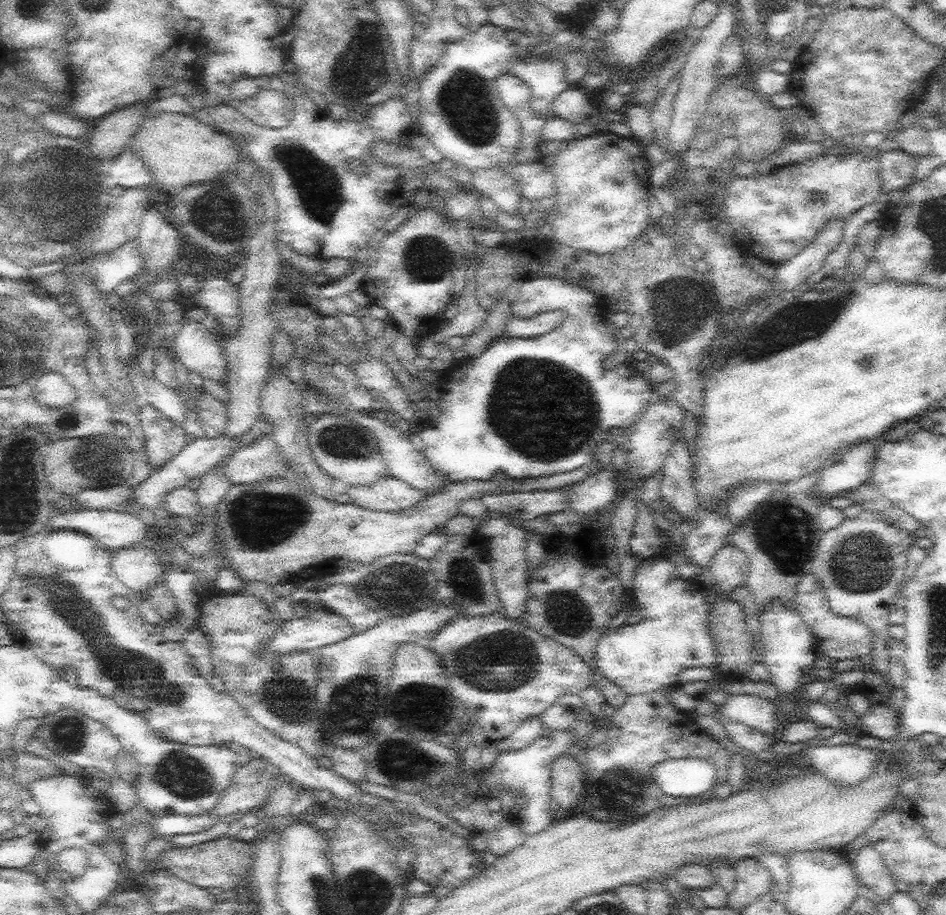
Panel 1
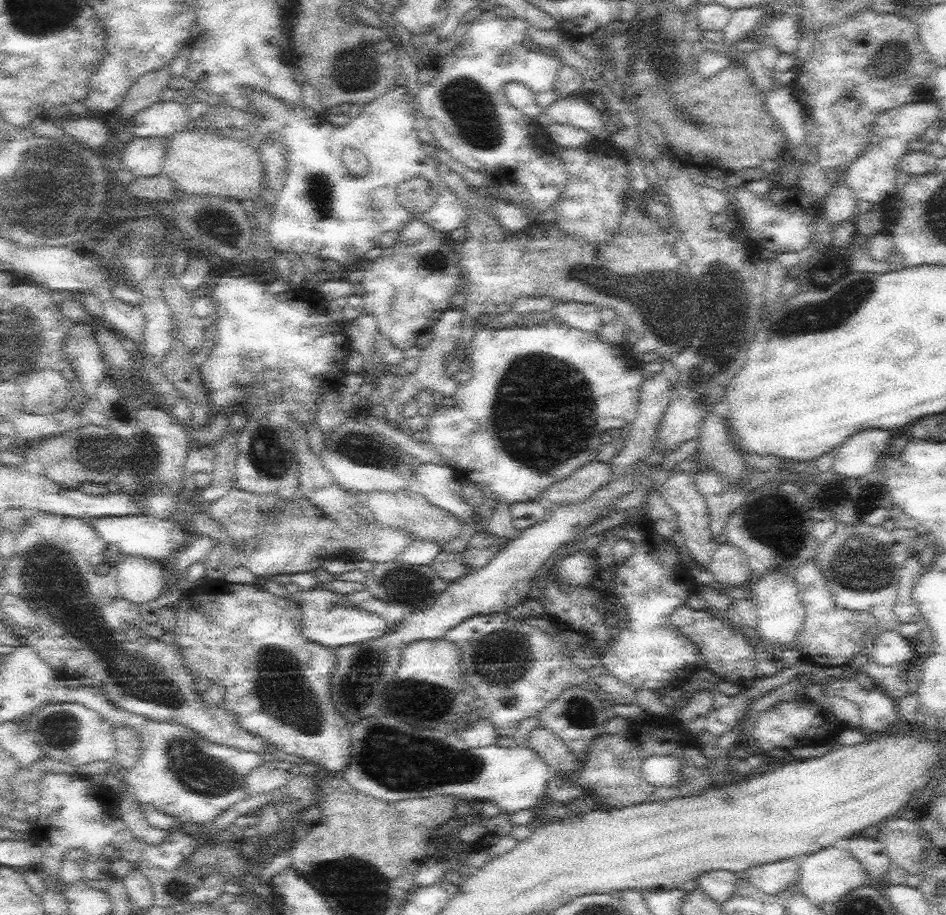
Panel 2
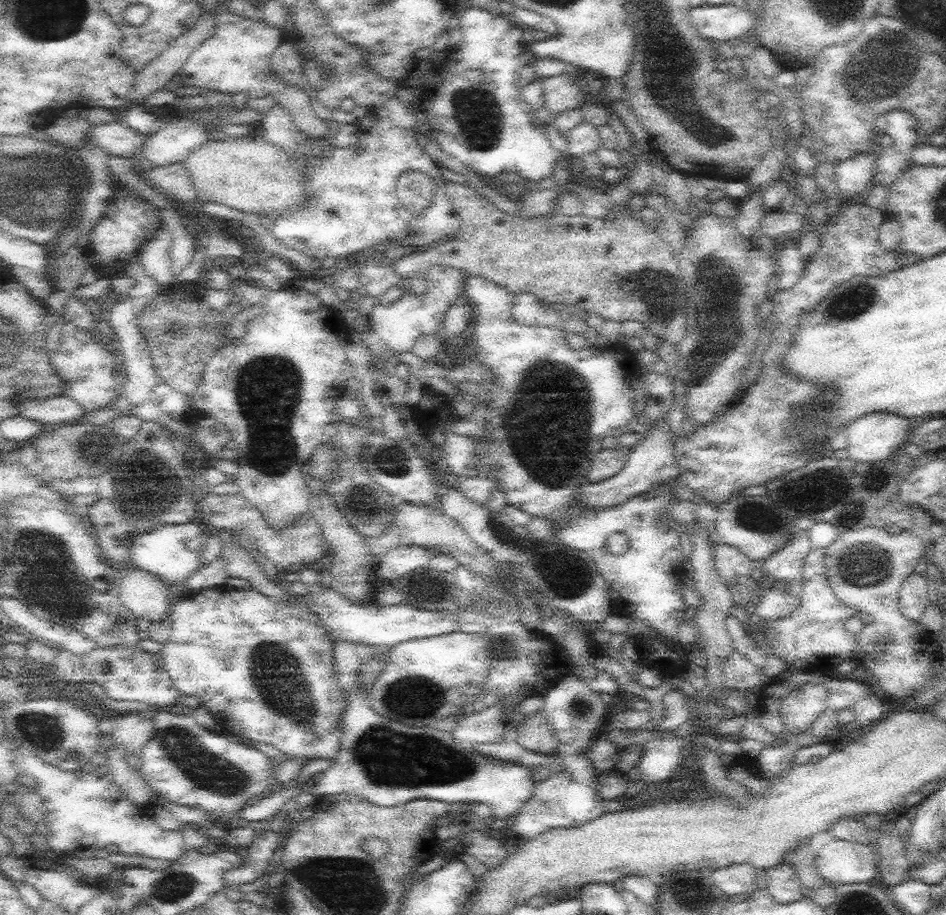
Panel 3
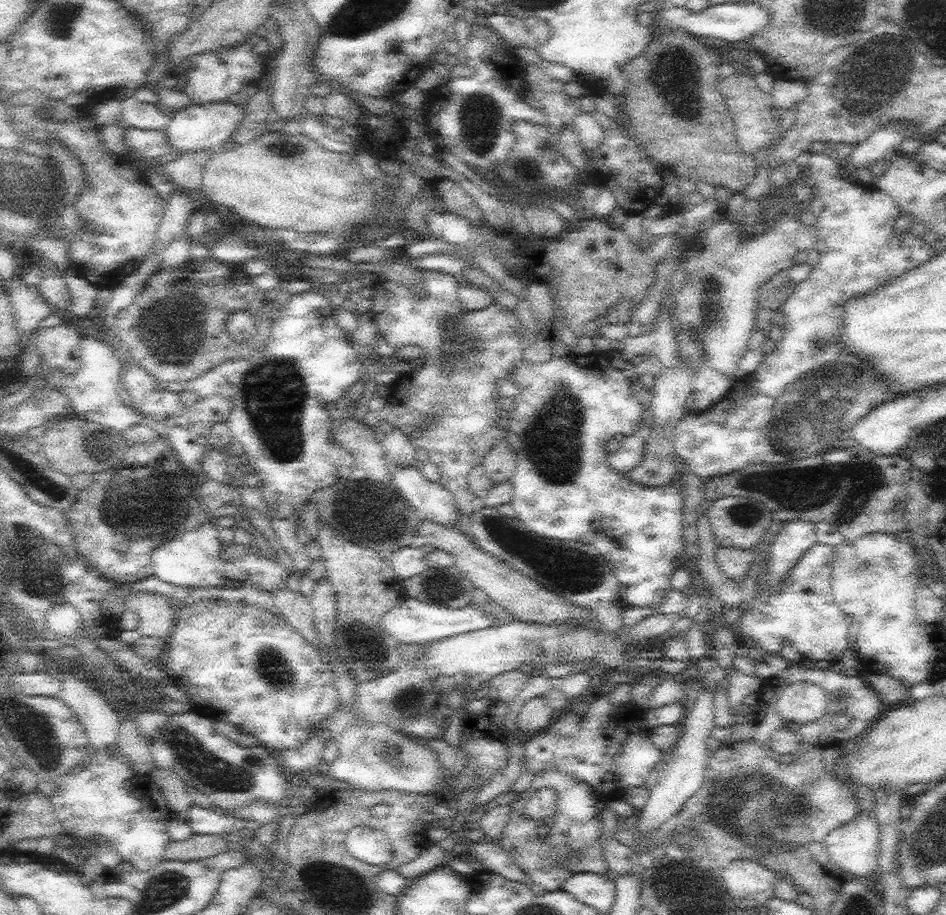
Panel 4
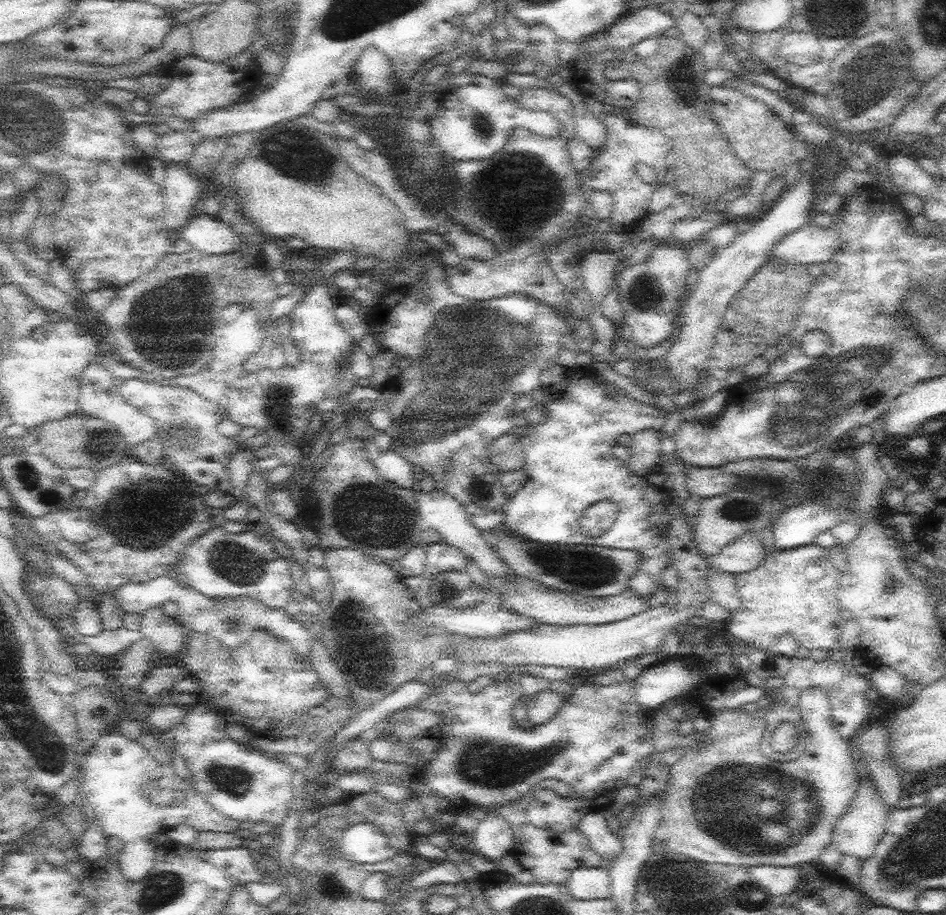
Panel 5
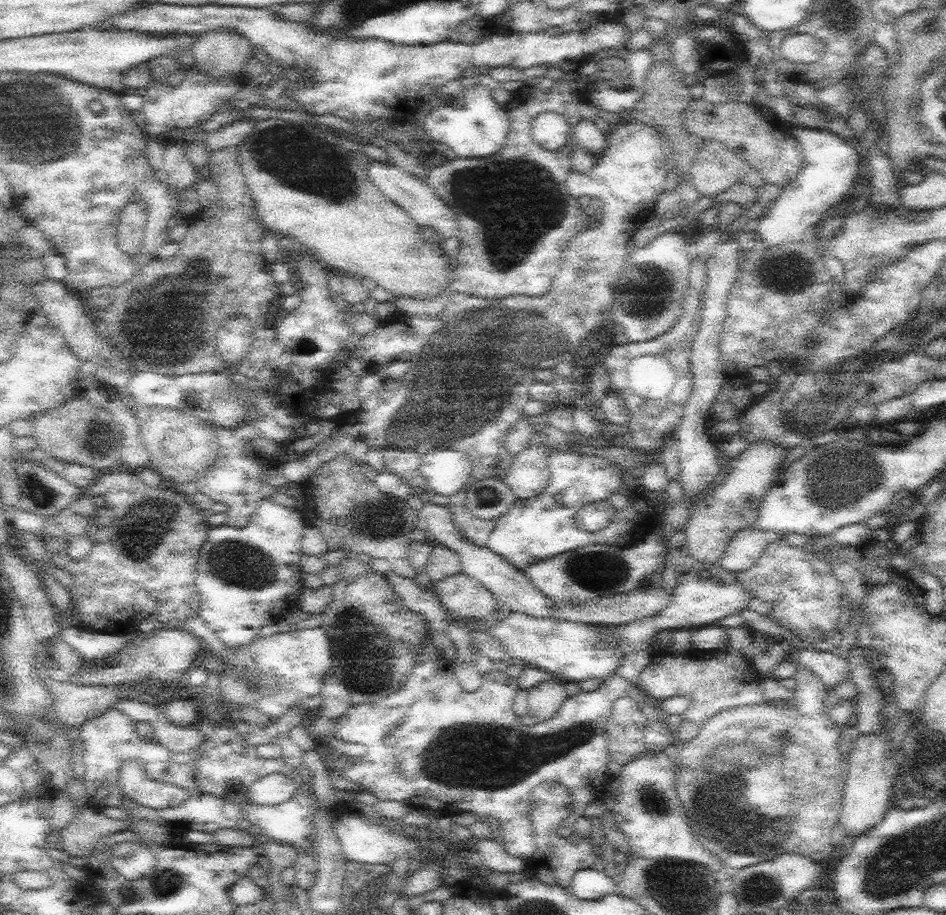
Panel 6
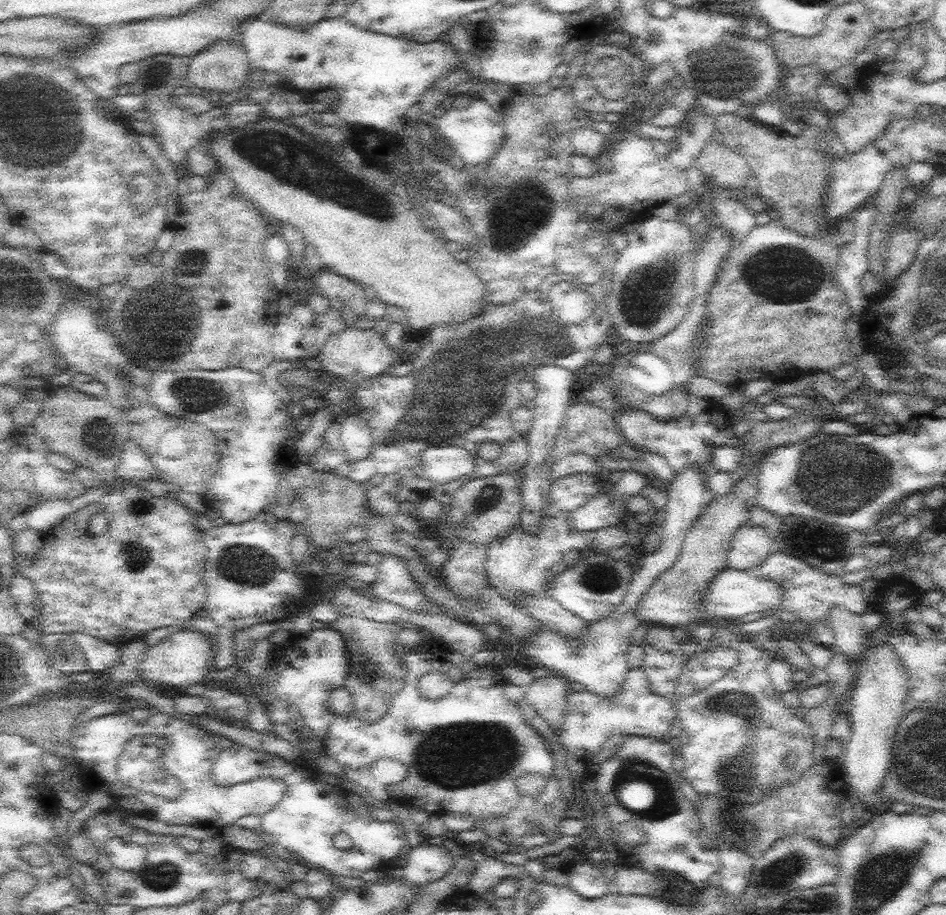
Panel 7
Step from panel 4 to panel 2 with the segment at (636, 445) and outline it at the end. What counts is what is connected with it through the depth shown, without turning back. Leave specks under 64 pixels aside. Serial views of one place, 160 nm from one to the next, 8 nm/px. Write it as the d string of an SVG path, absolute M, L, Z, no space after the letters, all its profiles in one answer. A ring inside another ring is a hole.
M594 459L568 478L549 486L539 499L544 499L551 506L579 503L589 499L595 490L607 484L611 478L611 464Z

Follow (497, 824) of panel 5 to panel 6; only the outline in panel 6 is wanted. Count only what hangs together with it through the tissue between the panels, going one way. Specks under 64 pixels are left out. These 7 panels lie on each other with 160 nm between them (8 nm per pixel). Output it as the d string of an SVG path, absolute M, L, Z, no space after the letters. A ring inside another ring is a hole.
M498 839L478 840L479 855L483 864L492 872L523 873L526 870L526 861L513 857L504 846L504 842Z

